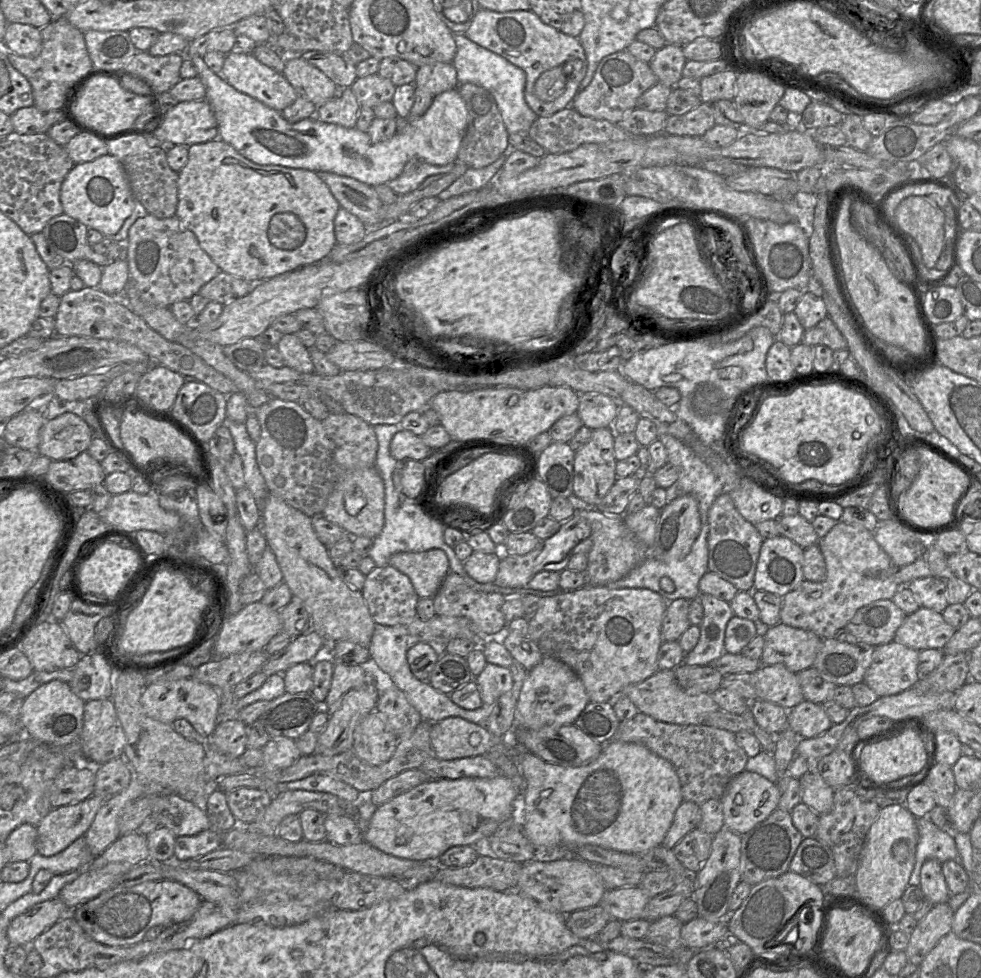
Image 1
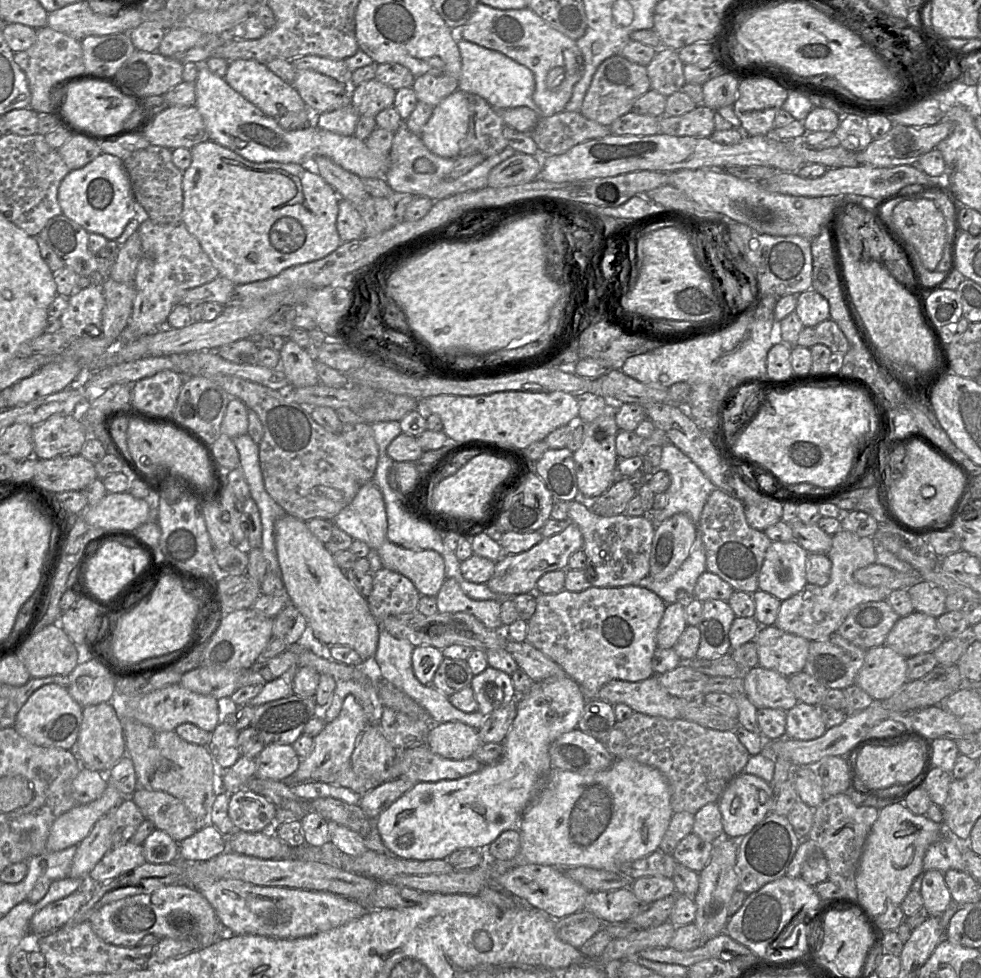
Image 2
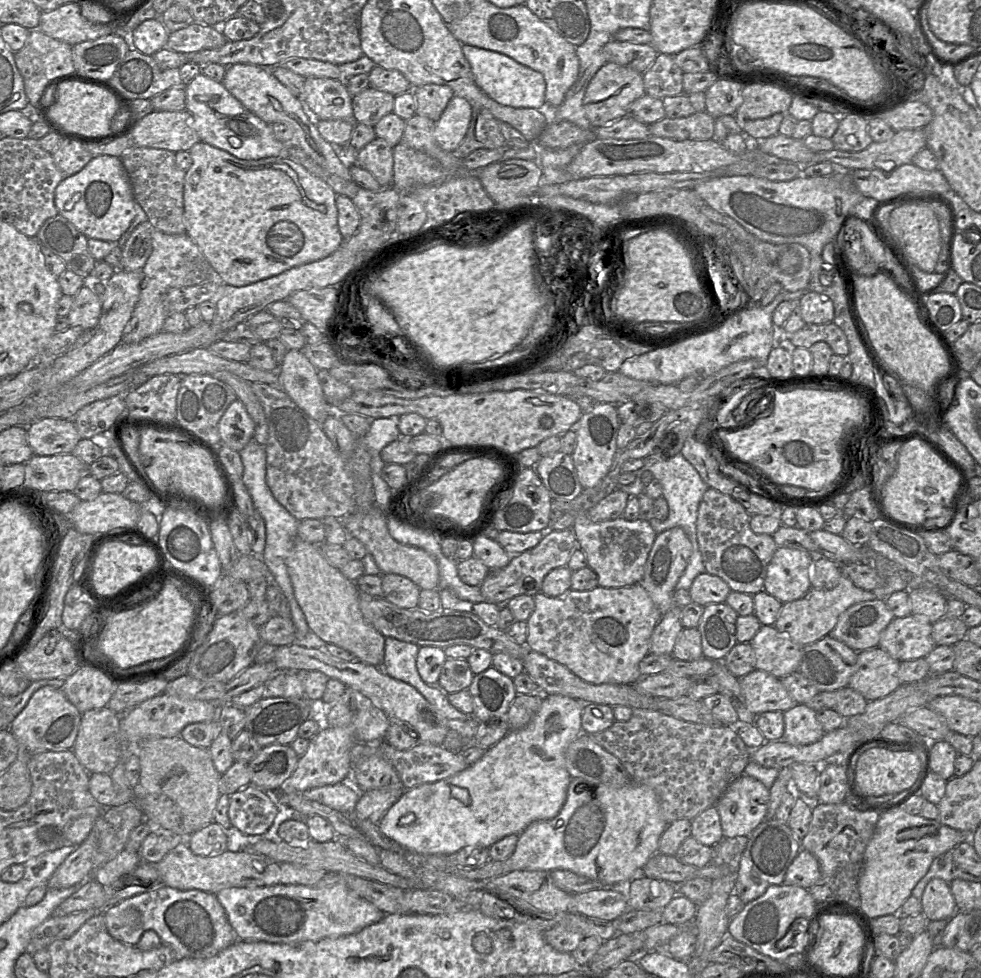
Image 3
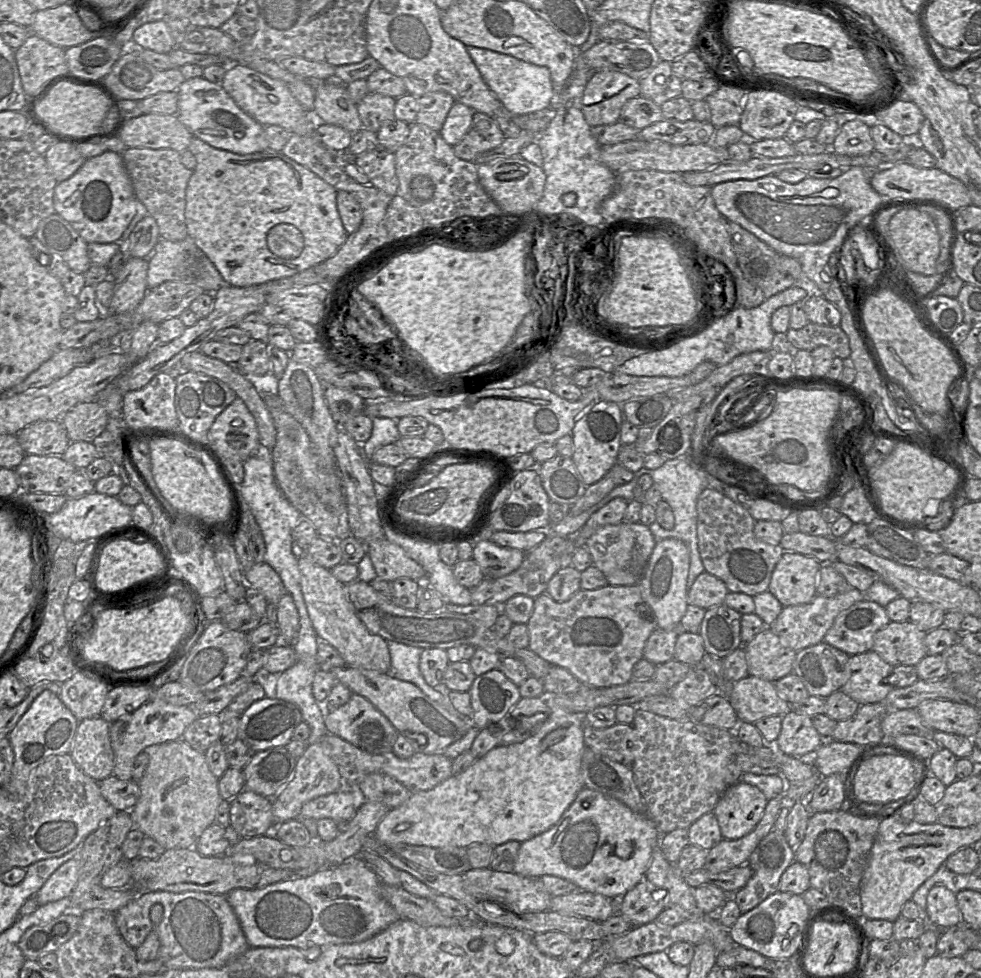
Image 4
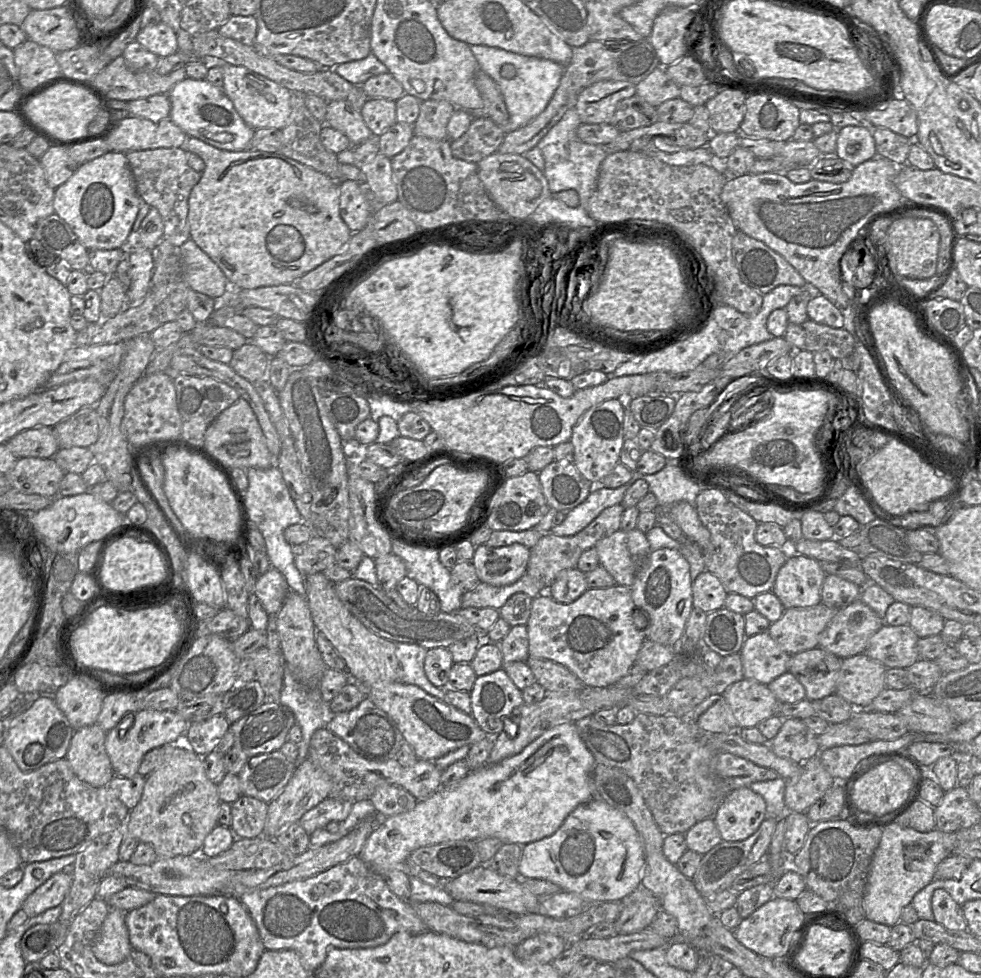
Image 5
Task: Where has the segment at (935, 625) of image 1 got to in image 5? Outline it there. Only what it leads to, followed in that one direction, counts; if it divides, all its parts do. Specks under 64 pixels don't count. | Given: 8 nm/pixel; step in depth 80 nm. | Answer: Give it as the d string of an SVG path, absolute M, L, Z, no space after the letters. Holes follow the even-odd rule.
M884 624L870 639L864 653L886 668L905 668L920 659L918 635L910 625Z

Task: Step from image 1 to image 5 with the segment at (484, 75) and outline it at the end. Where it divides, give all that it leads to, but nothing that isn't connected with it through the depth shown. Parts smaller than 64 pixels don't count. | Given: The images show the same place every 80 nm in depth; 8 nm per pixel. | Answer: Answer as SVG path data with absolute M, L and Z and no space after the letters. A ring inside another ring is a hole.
M470 45L470 49L479 69L496 82L502 93L509 113L507 124L499 126L505 134L527 125L545 110L559 86L565 69L564 66L551 60L528 57L496 47Z

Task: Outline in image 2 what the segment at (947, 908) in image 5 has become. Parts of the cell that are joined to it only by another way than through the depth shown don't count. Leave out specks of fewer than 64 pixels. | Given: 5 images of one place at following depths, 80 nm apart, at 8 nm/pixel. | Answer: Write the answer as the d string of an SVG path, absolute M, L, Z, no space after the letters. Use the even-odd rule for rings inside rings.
M929 870L925 873L920 893L923 898L923 907L929 916L940 917L952 901L944 873L938 870Z

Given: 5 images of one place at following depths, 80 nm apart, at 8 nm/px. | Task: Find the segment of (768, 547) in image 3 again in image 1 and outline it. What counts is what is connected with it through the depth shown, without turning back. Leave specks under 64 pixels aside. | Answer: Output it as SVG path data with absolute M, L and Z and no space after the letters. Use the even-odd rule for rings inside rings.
M722 492L714 500L708 511L708 524L708 570L732 583L739 591L752 592L753 597L754 576L764 538L755 525L745 520L739 513L728 492Z

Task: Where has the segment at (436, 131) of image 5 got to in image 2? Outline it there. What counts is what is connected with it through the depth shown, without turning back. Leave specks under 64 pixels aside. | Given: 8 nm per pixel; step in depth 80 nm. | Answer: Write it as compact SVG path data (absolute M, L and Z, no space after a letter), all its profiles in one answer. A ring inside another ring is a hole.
M424 74L415 78L412 88L417 101L435 107L458 89L458 79L449 75Z

